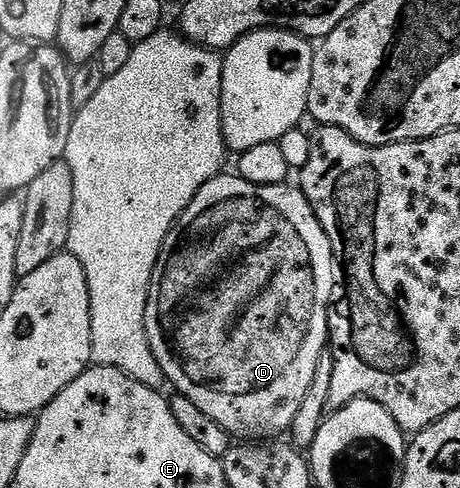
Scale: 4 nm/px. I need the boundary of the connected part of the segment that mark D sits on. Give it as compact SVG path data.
M237 173L226 174L218 174L200 188L188 209L184 209L184 213L174 222L174 227L164 241L150 282L150 296L146 306L146 336L152 345L156 361L160 361L160 369L164 369L167 384L171 388L175 387L173 390L177 394L188 397L188 401L208 413L208 417L212 417L212 421L216 421L216 425L220 425L235 440L274 441L289 432L296 412L304 402L304 393L308 393L308 385L312 385L312 377L316 377L320 353L327 350L332 322L330 294L334 291L336 256L328 241L328 233L324 233L306 194L297 186L261 187L244 181Z

